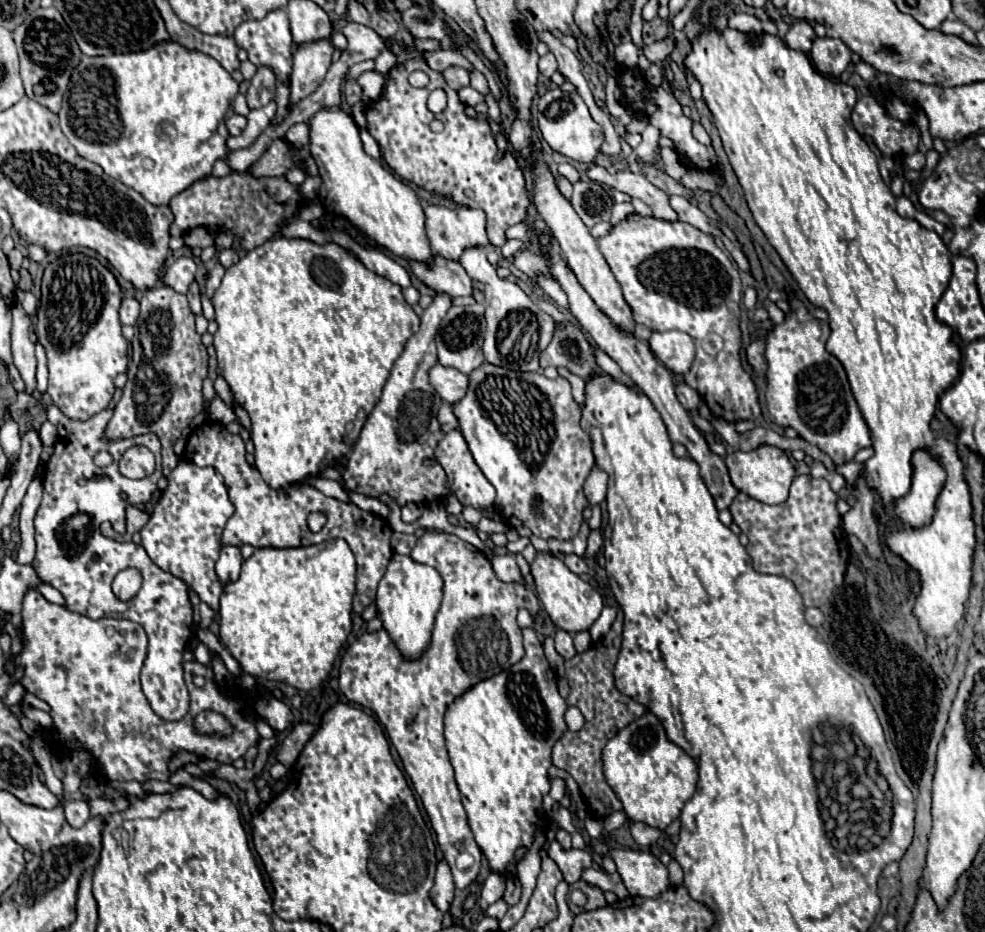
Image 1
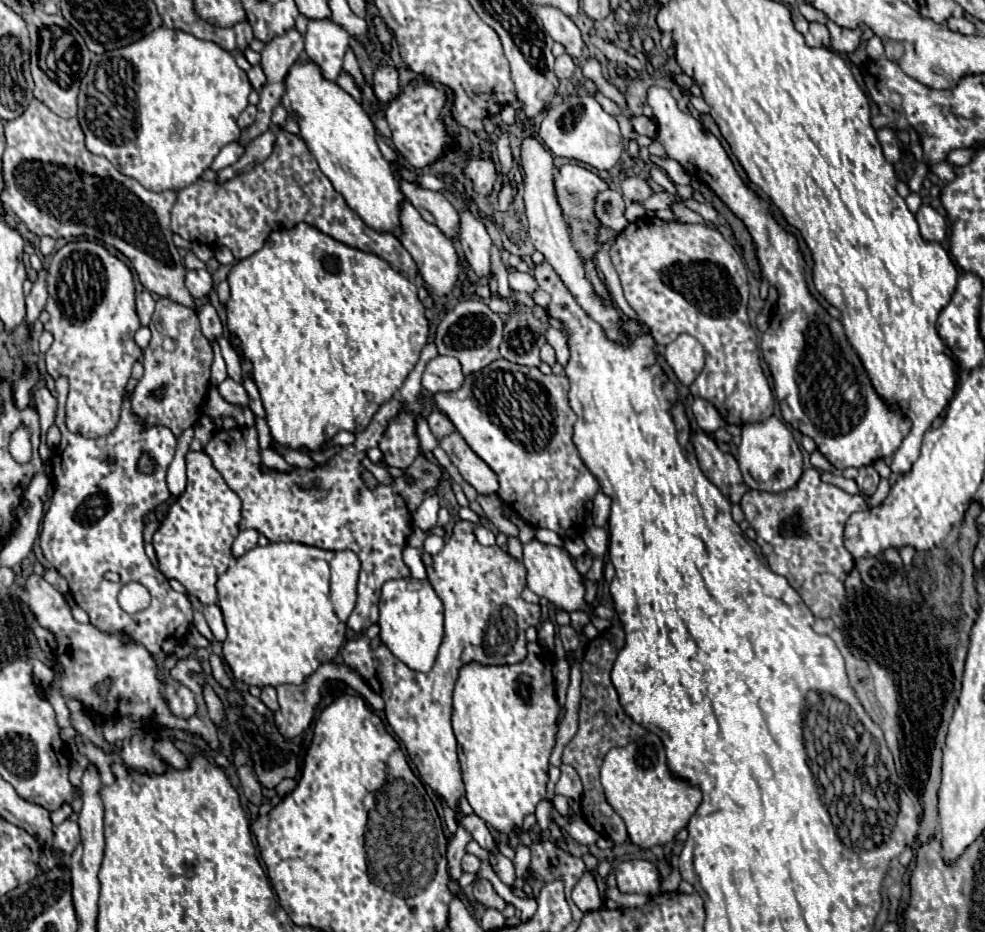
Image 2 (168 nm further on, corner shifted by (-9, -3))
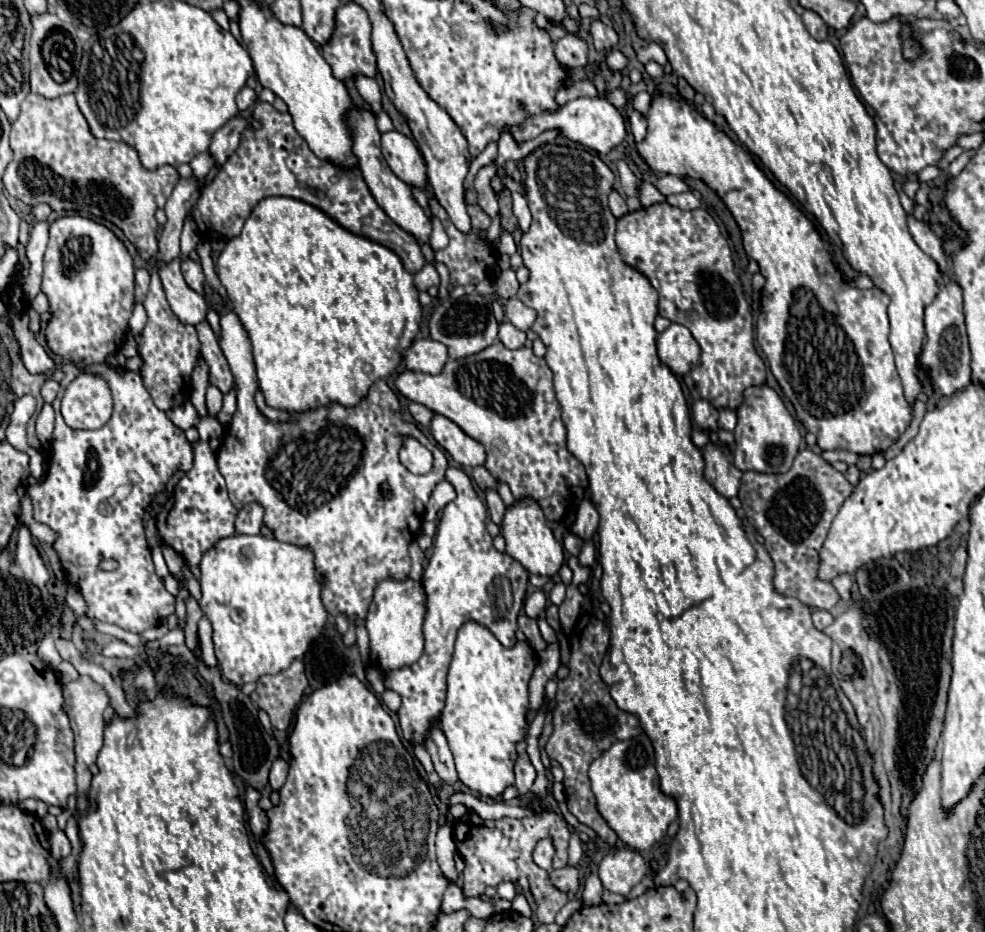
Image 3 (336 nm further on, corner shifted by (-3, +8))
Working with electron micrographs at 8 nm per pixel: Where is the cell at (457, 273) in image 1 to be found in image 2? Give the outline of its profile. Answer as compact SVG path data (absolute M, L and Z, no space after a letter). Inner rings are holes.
M408 201L400 203L400 225L398 225L398 229L400 229L400 237L398 239L402 241L402 245L406 247L406 251L416 261L422 279L428 283L428 289L432 289L432 293L438 295L438 297L448 295L448 291L454 289L456 277L460 273L458 253L456 253L452 241L436 225L424 221L422 215Z

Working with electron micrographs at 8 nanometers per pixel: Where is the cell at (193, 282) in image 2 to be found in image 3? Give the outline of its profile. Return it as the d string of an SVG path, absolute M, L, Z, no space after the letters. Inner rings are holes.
M188 258L182 262L182 274L184 274L184 280L186 284L196 290L196 292L202 292L204 290L204 272L202 272L202 264Z

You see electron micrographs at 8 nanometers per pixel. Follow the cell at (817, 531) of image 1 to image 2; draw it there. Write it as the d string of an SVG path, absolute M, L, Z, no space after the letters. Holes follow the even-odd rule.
M810 467L798 483L782 493L746 491L742 501L746 521L756 531L756 541L774 573L788 579L790 587L802 597L806 607L816 617L830 617L826 611L836 611L846 599L844 579L854 569L854 559L842 543L842 533L848 517L856 511L866 511L862 495L850 495L836 485L824 483L820 471Z

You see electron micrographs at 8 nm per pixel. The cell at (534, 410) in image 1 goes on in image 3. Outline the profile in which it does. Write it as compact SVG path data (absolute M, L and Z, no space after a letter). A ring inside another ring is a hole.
M500 342L462 360L448 360L436 376L406 370L396 378L396 388L412 402L428 406L432 412L450 418L470 438L486 448L486 470L500 482L506 482L516 500L532 498L544 510L550 522L560 522L570 506L572 488L588 488L588 476L582 464L566 448L566 428L560 420L560 404L552 386L552 372L544 358L536 358L530 348L508 350Z

